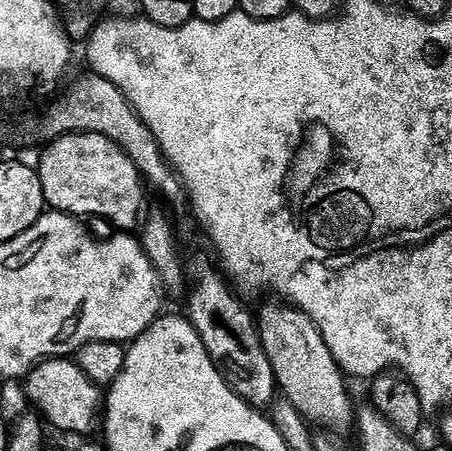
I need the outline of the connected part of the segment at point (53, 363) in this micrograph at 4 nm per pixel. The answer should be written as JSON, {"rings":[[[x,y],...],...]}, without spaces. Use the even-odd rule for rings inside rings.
{"rings":[[[49,358],[27,375],[26,392],[43,419],[62,432],[88,433],[102,408],[102,392],[79,368],[77,361],[67,358]]]}

